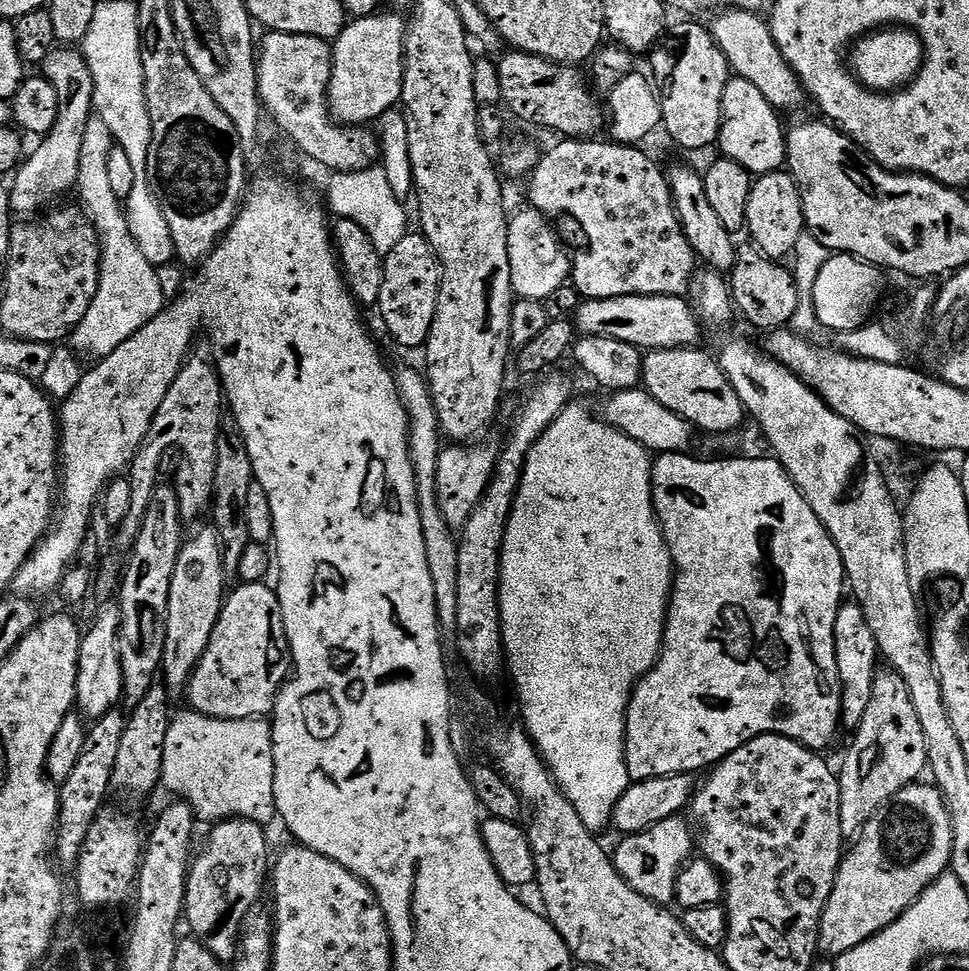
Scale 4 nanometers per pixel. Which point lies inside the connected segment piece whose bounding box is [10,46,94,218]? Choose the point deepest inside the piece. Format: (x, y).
(51, 170)

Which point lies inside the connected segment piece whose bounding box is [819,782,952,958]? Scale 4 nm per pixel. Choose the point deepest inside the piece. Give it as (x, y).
(906, 845)

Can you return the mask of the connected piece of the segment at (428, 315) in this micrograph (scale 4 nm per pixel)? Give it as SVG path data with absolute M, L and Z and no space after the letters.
M409 234L384 257L384 277L380 291L380 320L384 328L404 348L423 349L428 342L430 326L440 293L440 259L423 234Z

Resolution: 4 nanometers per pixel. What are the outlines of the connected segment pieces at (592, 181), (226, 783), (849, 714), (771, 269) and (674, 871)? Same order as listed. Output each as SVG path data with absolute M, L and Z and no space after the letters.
M564 138L559 142L561 144L554 145L549 152L547 149L541 155L538 166L530 173L530 179L527 184L529 183L528 196L532 199L531 207L535 211L543 212L551 217L555 227L562 233L567 247L572 251L570 256L572 261L570 284L576 288L576 291L584 300L605 300L606 298L618 298L619 296L684 296L687 293L687 288L689 291L690 281L697 275L698 267L696 268L696 264L698 265L698 257L690 246L690 242L680 225L665 169L663 167L660 169L643 152L642 149L644 148L640 146L615 142L603 144L600 138Z
M183 711L173 717L167 728L163 788L188 803L201 823L242 819L266 826L275 821L271 723L262 718L211 719L200 712Z
M854 602L841 603L834 618L834 658L838 658L840 675L840 723L845 729L854 730L870 706L870 694L874 694L874 682L878 675L876 663L882 660L874 634L870 634L870 626L866 626L866 618Z
M751 242L741 243L736 250L736 264L730 273L730 291L735 311L740 312L756 328L763 330L775 330L791 325L794 314L798 310L798 302L801 300L800 291L796 285L796 277L791 267L783 268L783 263L769 258Z
M671 816L641 832L625 835L624 840L614 848L614 863L618 874L642 898L655 904L671 905L676 899L678 874L694 856L694 836L688 833L690 824L680 816Z

